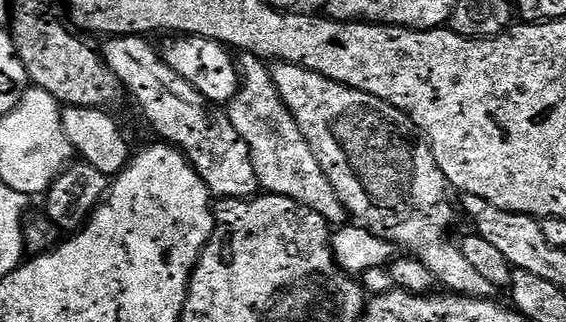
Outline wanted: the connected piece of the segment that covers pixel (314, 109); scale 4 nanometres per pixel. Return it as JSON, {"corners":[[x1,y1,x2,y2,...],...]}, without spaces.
{"corners":[[276,62,271,67,271,72,280,98,294,116,302,136,306,136,306,144,310,144,318,164,322,164,322,172,326,172,326,180,334,184,334,192,338,192,338,200,342,200,349,215,370,233,388,239,393,247,400,249,401,246,404,249,401,251,419,258,422,264,426,264,426,268,430,268,437,283,451,293,463,294,466,298,495,299,498,294,497,286,490,284,490,280,483,276,478,276,478,271,467,262,466,256,462,256,455,241,448,242,448,229,452,226,452,206,444,202,444,173,438,168,434,152,428,139,421,135,420,129,398,108,378,100,378,96,358,92,301,66]]}

